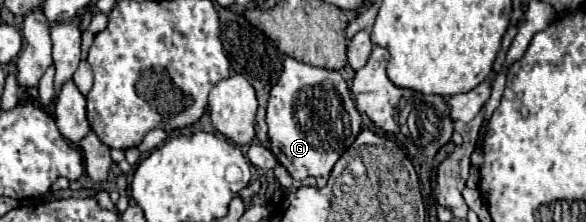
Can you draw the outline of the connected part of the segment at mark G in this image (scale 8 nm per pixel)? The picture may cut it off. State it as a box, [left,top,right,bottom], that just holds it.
[267,57,363,181]

